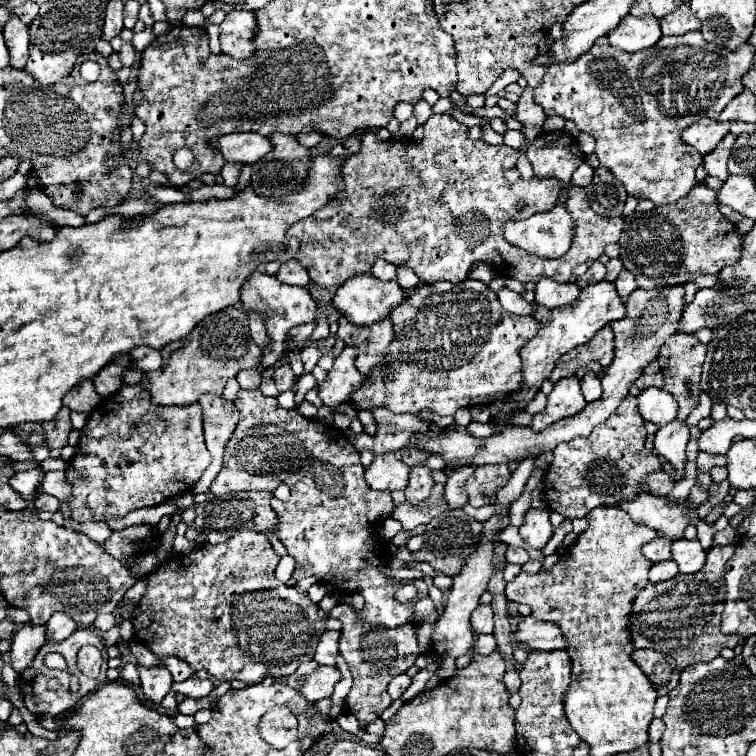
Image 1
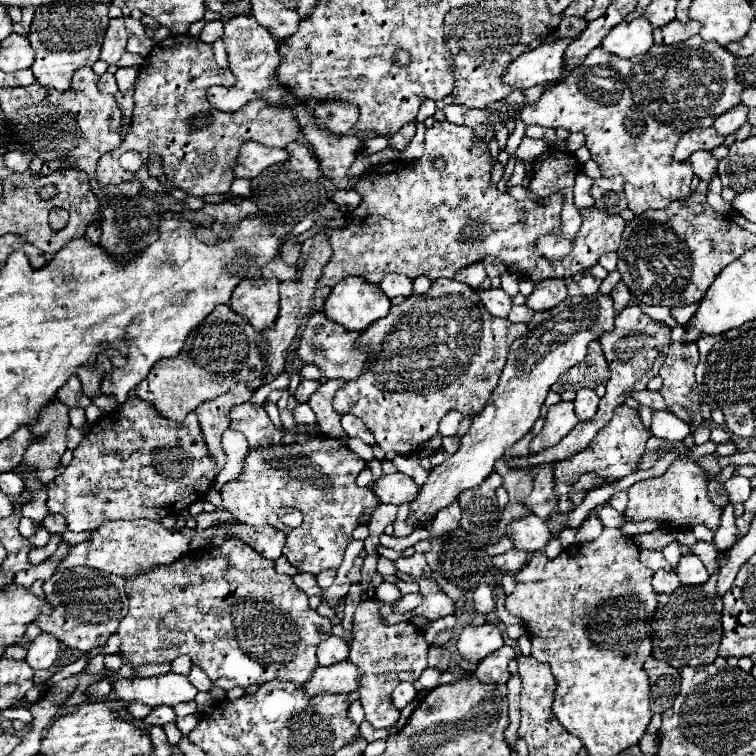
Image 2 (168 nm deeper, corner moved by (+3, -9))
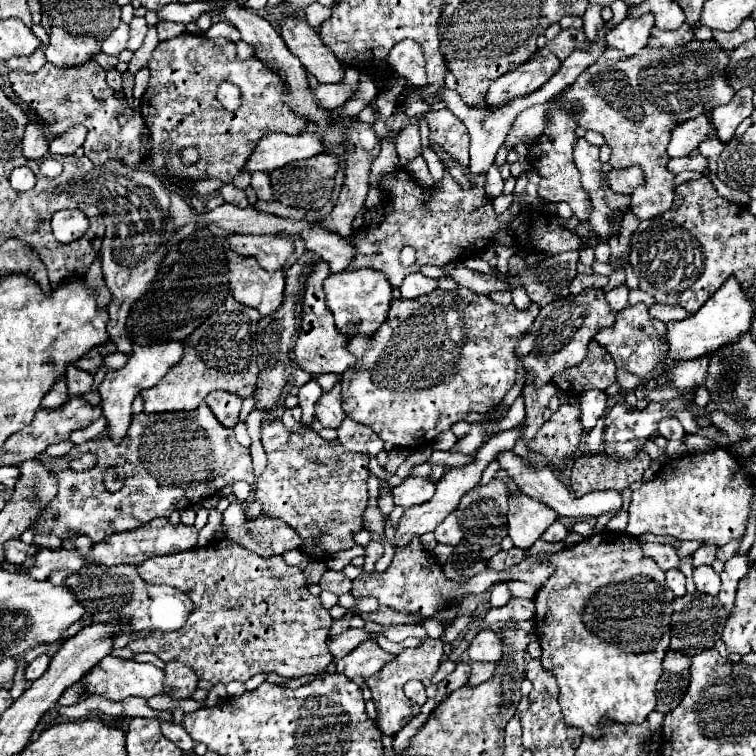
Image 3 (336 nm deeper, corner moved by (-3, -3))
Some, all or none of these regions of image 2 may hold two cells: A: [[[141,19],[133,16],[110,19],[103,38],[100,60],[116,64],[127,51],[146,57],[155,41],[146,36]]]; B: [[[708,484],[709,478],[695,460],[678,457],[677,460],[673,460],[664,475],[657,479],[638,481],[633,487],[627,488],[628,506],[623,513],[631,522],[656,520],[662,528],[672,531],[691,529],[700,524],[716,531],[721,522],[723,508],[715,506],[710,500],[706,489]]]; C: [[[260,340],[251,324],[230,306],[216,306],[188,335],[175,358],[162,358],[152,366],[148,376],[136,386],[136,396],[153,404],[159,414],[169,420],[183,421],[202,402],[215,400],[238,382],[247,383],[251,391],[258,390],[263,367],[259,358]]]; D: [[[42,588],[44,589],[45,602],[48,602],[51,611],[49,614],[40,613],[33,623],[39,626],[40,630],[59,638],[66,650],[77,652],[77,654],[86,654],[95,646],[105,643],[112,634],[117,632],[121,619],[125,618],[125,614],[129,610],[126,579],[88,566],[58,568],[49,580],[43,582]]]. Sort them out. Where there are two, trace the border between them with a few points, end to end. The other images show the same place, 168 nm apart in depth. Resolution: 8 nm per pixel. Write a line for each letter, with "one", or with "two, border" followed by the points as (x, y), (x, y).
A: two, border (124, 18), (124, 27), (127, 33), (126, 51)
B: one
C: one
D: one

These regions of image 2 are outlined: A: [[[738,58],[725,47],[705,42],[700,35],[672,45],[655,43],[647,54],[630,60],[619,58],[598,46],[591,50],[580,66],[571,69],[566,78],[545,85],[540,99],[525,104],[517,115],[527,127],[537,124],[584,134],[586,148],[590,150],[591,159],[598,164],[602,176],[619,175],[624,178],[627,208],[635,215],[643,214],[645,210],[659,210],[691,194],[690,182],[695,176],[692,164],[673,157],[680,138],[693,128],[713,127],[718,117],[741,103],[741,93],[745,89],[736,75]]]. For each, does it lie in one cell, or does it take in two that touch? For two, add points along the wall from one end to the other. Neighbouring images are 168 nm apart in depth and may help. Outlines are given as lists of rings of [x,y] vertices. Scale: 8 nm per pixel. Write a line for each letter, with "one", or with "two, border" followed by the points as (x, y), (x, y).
A: one

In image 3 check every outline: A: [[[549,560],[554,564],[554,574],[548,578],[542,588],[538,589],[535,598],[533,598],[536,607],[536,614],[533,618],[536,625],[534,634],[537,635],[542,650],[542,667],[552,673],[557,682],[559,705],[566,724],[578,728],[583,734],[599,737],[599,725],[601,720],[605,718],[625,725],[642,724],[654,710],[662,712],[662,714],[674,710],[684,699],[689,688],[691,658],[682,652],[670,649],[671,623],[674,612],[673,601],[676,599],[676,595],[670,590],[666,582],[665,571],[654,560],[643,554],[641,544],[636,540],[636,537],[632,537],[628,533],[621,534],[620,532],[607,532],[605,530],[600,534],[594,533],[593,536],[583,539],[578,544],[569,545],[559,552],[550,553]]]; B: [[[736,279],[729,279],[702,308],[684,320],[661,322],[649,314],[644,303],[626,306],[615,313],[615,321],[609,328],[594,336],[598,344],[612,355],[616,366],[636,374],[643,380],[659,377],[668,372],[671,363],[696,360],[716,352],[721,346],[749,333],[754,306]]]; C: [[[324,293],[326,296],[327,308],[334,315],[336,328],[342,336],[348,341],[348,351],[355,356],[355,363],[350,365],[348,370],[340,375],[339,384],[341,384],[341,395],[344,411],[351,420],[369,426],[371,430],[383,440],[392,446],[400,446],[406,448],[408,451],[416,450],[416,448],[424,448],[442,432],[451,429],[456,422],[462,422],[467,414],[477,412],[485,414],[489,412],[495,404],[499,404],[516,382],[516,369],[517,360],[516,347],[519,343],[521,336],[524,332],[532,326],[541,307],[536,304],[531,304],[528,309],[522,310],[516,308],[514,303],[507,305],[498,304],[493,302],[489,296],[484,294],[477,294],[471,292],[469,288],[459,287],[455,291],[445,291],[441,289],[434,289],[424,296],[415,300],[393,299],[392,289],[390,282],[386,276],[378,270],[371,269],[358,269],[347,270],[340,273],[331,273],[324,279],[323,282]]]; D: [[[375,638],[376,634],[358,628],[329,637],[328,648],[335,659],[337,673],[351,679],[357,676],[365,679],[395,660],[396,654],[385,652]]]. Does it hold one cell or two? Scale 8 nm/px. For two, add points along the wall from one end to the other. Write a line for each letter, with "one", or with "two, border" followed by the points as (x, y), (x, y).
A: two, border (669, 648), (662, 660), (662, 671), (655, 685), (655, 709)
B: two, border (666, 323), (666, 356), (670, 363)
C: two, border (393, 299), (389, 303), (385, 319), (371, 334), (355, 335), (349, 340)
D: two, border (375, 637), (373, 636), (362, 641), (347, 654), (335, 659)

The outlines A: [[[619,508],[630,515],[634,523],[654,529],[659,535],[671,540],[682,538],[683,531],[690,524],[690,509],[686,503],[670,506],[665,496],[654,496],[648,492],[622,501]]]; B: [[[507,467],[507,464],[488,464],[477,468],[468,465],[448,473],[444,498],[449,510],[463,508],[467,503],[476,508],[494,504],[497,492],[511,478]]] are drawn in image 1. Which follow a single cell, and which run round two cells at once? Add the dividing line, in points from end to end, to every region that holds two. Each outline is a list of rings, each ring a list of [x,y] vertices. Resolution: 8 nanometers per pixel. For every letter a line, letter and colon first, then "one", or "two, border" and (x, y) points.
A: one
B: two, border (475, 468), (464, 482), (468, 502)

